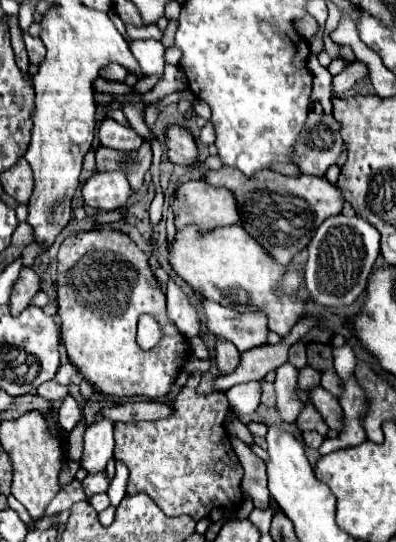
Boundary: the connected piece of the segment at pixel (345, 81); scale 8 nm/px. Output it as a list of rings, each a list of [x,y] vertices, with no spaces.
[[[356,60],[354,64],[350,64],[344,72],[340,72],[338,76],[332,78],[332,86],[334,86],[334,94],[346,92],[348,88],[352,88],[360,78],[366,78],[370,74],[368,66],[360,60]]]

